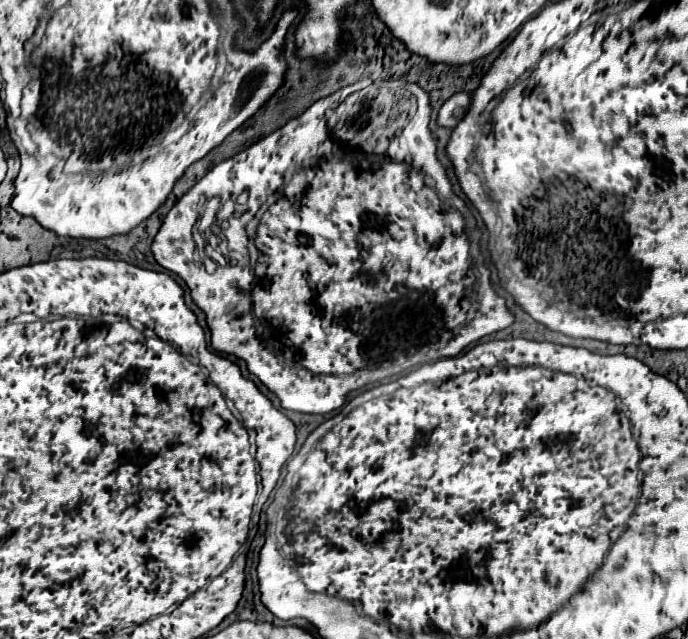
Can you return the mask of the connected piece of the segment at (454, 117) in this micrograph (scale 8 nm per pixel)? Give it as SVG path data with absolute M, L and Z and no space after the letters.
M459 92L455 96L451 96L437 114L437 124L443 128L455 128L455 124L467 114L467 104L471 102L467 92Z

